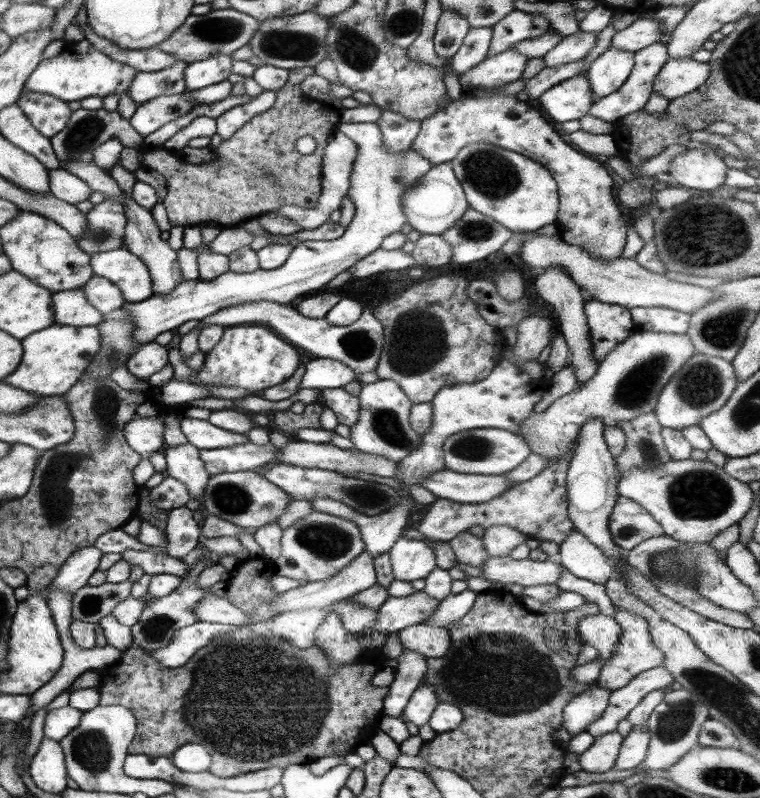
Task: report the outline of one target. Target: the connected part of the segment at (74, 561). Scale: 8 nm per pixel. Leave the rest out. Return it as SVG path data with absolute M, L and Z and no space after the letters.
M94 545L81 548L72 553L64 561L56 578L53 578L46 591L48 589L60 589L60 591L76 593L80 588L88 585L90 577L98 571L101 556L102 551Z

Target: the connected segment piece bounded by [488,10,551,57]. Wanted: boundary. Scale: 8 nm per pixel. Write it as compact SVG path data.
M518 10L510 12L492 27L493 36L488 57L496 56L512 48L512 45L524 40L536 38L551 30L546 18L537 13L524 13Z

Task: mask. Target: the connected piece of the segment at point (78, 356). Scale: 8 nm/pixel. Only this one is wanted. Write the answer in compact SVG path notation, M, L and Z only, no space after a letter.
M54 323L38 332L34 332L22 341L23 362L19 368L2 381L16 388L36 395L65 395L84 374L90 362L101 350L102 335L96 326L64 326Z

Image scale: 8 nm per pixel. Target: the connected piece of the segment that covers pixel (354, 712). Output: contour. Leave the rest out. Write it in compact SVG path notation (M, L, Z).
M250 558L230 572L225 582L226 598L236 608L248 614L248 622L234 627L232 632L212 638L214 642L206 644L190 657L188 666L166 668L148 651L132 646L122 653L120 660L102 670L101 685L98 687L101 695L99 706L124 706L136 718L137 732L130 742L128 755L164 756L172 760L174 752L183 744L204 744L216 764L212 766L216 768L216 772L212 769L209 771L226 778L272 766L284 770L292 764L308 765L323 757L353 753L363 742L370 741L373 737L372 729L379 725L384 700L390 691L388 686L378 688L370 682L386 661L381 653L382 649L369 655L364 654L358 662L352 664L336 664L318 646L312 645L300 650L286 640L280 642L274 636L256 636L254 630L250 630L250 625L270 621L274 615L278 615L276 610L272 610L272 597L276 597L278 592L272 588L270 582L276 574L273 563L264 558Z

